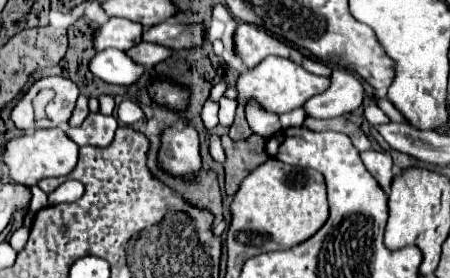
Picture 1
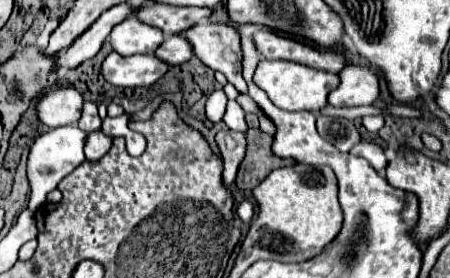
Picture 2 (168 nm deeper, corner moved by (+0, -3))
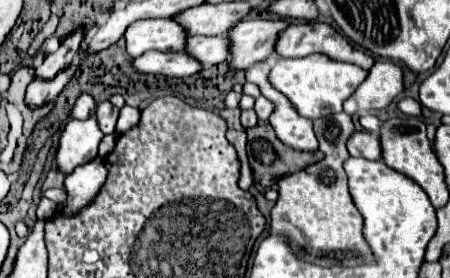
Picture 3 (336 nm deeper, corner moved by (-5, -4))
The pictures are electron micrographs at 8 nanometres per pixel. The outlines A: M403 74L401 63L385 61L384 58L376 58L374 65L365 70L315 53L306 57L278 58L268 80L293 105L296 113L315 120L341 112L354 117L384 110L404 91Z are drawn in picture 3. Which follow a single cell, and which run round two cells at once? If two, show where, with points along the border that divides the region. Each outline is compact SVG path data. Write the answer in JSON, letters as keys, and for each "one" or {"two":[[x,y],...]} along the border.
{"A":{"two":[[368,70],[363,80],[343,102],[342,108],[344,111]]}}

